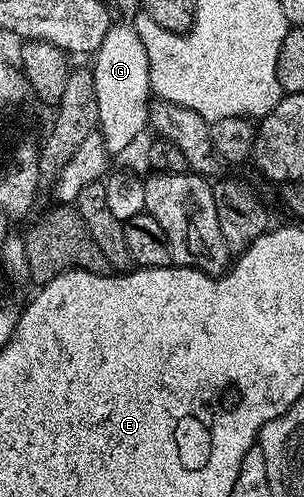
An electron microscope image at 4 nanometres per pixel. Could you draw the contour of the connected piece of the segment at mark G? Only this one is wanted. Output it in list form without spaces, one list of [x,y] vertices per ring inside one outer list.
[[[114,23],[108,29],[106,38],[93,54],[92,60],[94,63],[92,63],[91,71],[95,97],[98,99],[98,119],[100,120],[98,132],[100,138],[104,140],[104,146],[108,149],[109,154],[116,155],[123,149],[130,148],[139,139],[140,132],[149,128],[149,101],[152,92],[149,87],[149,60],[146,56],[146,47],[143,46],[135,26]]]

